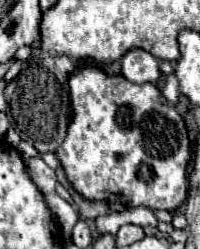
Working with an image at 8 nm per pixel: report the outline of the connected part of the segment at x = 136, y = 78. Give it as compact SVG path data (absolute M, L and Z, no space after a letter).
M130 50L122 56L122 76L134 84L144 84L144 82L158 82L160 70L158 70L158 60L146 52L146 50Z

